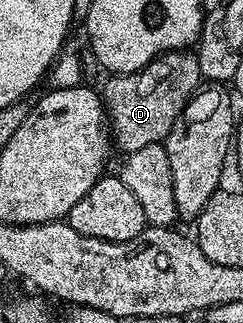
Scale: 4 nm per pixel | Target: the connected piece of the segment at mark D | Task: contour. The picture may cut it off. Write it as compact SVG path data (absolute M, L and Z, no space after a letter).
M190 50L165 52L140 70L119 72L108 79L100 95L113 143L124 154L139 152L144 146L163 141L174 125L175 118L203 83L200 62Z

